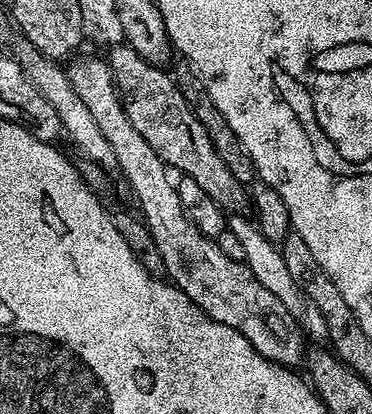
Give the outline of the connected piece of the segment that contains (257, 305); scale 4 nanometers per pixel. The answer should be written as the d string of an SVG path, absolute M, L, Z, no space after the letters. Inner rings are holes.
M72 56L66 66L69 83L85 103L86 109L92 113L93 120L101 135L105 135L109 147L113 147L118 172L123 172L123 177L139 204L141 220L152 233L171 284L189 295L189 299L197 303L197 307L201 307L205 315L209 315L217 323L225 323L225 327L241 331L241 335L245 335L245 339L249 339L251 346L265 359L284 367L295 367L298 361L300 364L305 357L305 348L295 338L296 322L287 313L281 300L272 292L265 291L261 283L257 283L253 271L249 271L242 260L223 253L212 238L201 235L201 231L193 227L179 198L176 182L167 178L168 166L164 165L157 151L153 151L153 147L145 143L145 138L139 134L137 127L129 123L106 60L79 56Z

